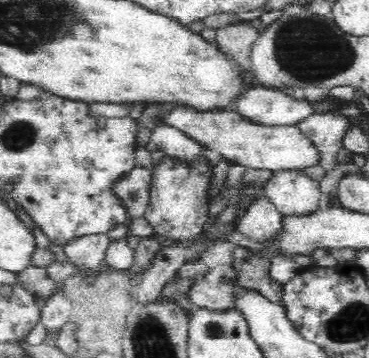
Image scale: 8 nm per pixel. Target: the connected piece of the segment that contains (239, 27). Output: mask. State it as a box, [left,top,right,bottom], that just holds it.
[215,21,260,70]

